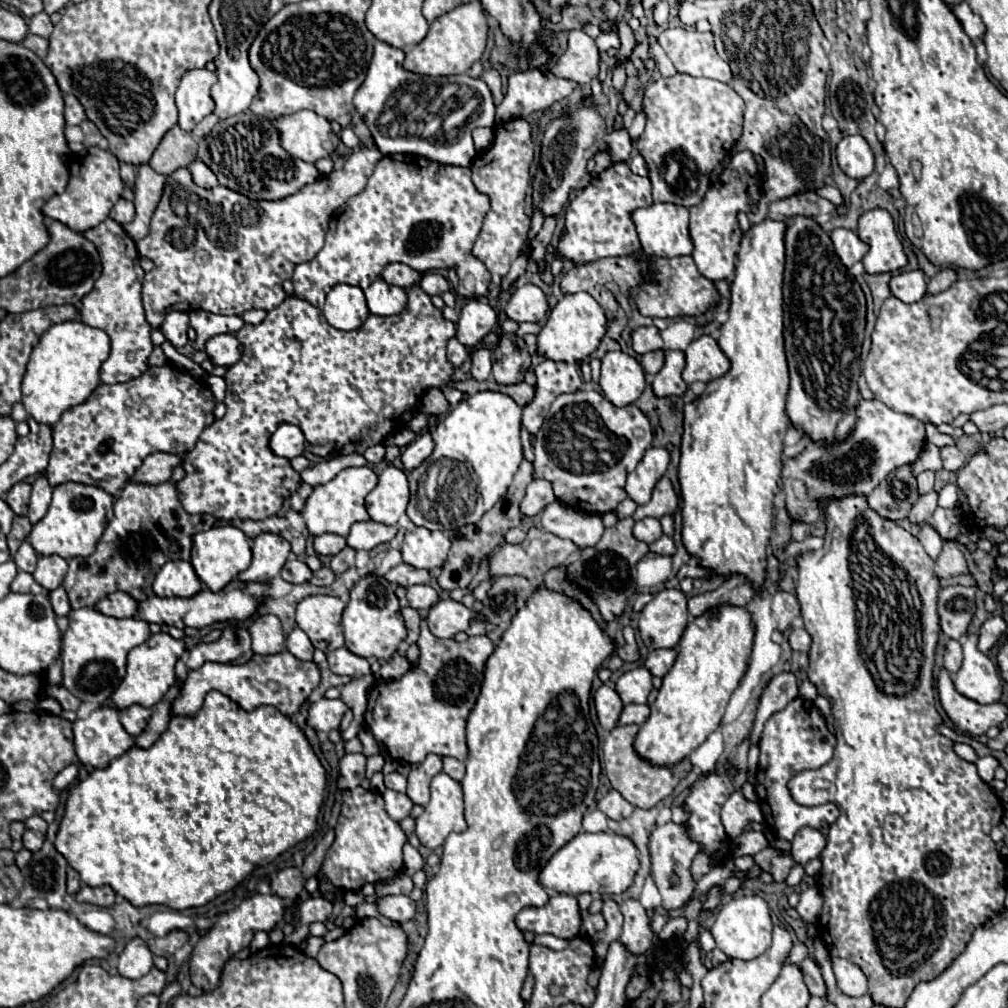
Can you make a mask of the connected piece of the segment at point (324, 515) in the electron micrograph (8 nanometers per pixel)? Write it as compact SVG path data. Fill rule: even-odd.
M347 467L339 471L329 483L319 485L313 489L313 493L307 497L303 507L303 517L307 523L307 529L311 535L323 535L323 533L335 533L335 535L347 535L351 525L357 521L367 521L367 509L365 509L365 495L375 487L377 475L371 467Z

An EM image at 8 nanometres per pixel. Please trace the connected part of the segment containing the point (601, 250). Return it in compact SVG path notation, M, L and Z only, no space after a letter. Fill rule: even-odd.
M613 163L609 169L591 179L591 183L575 195L567 209L565 237L557 245L557 255L573 263L591 263L603 257L631 255L641 249L631 213L639 207L649 207L651 181L631 173L627 163Z

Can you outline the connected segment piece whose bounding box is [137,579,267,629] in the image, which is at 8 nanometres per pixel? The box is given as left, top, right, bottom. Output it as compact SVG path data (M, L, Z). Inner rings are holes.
M233 579L231 583L227 583L221 591L213 593L209 589L201 589L197 595L187 597L187 599L167 599L167 597L149 597L143 603L139 603L139 613L137 617L147 621L147 623L157 623L157 625L175 625L179 629L183 627L207 627L219 621L245 621L249 619L259 605L265 599L265 583L243 583L239 579Z

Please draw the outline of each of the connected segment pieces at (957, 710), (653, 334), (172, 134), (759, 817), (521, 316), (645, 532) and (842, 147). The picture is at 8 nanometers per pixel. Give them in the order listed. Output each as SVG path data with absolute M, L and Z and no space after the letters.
M941 669L939 677L937 677L937 689L939 689L939 699L943 709L947 711L949 719L957 725L957 729L967 731L971 735L983 735L989 727L1001 725L1007 719L1007 705L997 701L997 703L989 703L989 705L981 705L975 703L973 699L967 699L965 695L961 695L949 673L945 669Z
M639 327L633 333L633 349L643 355L655 349L663 349L663 339L661 339L661 331L657 327Z
M175 125L161 139L159 147L149 159L149 165L161 175L171 175L175 169L187 167L193 161L195 153L197 143L193 141L193 137Z
M735 791L727 803L723 805L721 809L721 819L723 819L723 825L725 825L725 831L731 839L739 837L747 827L749 823L762 823L764 817L761 811L759 801L747 801L739 791Z
M523 285L511 293L511 299L505 305L505 313L509 319L523 321L545 321L549 313L549 305L545 293L537 285Z
M647 517L647 519L643 519L643 521L637 521L637 523L635 523L635 529L633 529L633 535L635 535L639 541L643 541L643 543L653 543L655 539L659 539L659 537L663 535L659 519Z
M861 135L843 137L835 149L835 157L847 177L861 181L873 171L873 153Z

